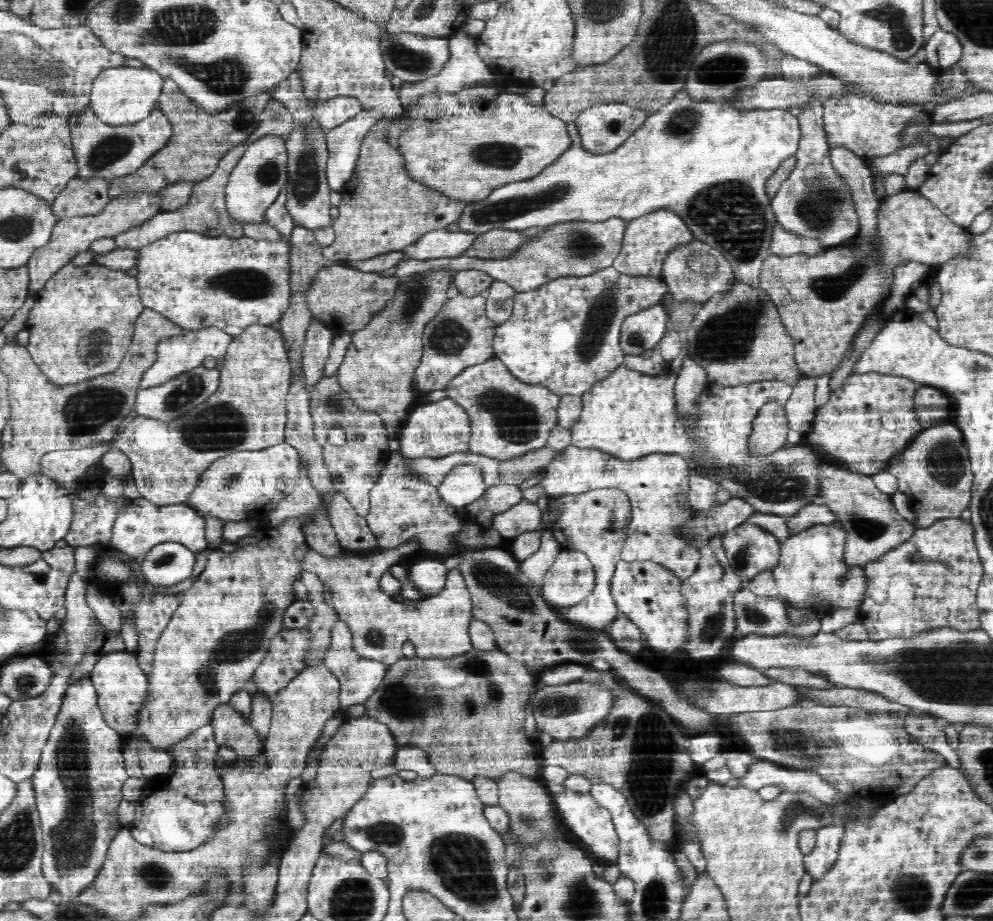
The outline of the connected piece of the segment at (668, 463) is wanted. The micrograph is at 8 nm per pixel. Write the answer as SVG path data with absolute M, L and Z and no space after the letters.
M570 445L532 483L542 486L548 496L578 494L595 488L616 487L623 490L631 502L632 518L620 558L626 562L650 561L661 564L685 581L695 574L700 562L699 549L689 548L673 532L694 512L687 502L689 466L679 454L652 453L633 461L624 461L598 449L578 449Z

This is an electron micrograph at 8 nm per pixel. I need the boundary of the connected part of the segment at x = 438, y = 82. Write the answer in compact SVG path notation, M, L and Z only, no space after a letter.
M460 29L458 32L449 35L448 44L449 59L445 62L445 65L437 71L436 76L417 83L403 81L400 85L399 97L402 108L406 108L407 104L414 102L419 95L423 95L424 93L431 91L455 92L464 90L467 87L472 87L475 83L488 83L491 84L491 86L495 86L495 83L501 79L501 73L498 74L497 71L483 63L483 60L477 53L476 39L472 38L466 30Z

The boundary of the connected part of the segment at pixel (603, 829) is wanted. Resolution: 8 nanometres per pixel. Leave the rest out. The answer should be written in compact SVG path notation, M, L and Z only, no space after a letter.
M565 788L562 792L552 794L552 797L553 806L562 820L562 825L566 826L570 832L574 832L594 852L596 858L600 857L608 860L611 864L616 864L619 853L619 838L609 810L600 806L591 793L576 792Z

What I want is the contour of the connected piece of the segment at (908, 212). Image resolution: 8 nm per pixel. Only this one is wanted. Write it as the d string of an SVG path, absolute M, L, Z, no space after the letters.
M904 190L886 195L882 201L877 212L877 227L874 228L876 240L872 244L856 242L852 246L842 245L842 248L826 249L826 252L820 252L820 256L804 253L778 256L770 252L761 267L760 287L770 295L792 338L799 371L816 376L832 373L847 354L866 318L890 296L895 283L895 270L913 261L939 268L953 256L964 255L970 249L966 230L950 221L920 192Z

